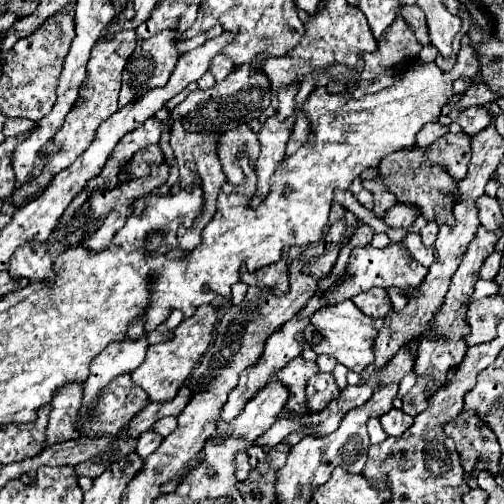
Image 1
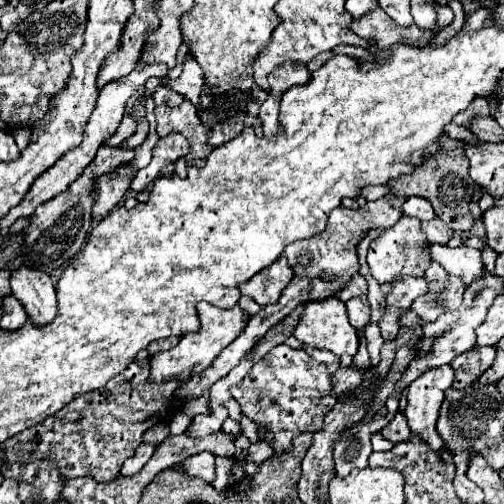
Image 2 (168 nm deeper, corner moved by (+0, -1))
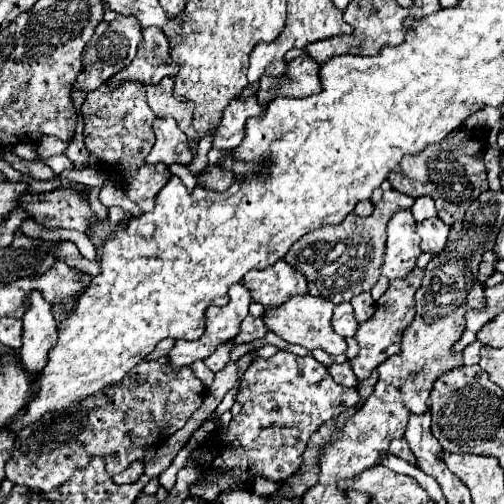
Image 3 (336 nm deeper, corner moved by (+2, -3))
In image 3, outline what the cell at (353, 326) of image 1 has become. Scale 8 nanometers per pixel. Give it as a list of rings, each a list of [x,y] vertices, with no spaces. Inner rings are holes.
[[[296,294],[296,296],[290,296],[282,306],[266,310],[262,314],[262,318],[264,318],[266,328],[270,332],[274,332],[276,336],[280,336],[282,340],[286,340],[290,344],[298,344],[298,346],[302,346],[306,350],[322,348],[324,352],[336,356],[336,354],[346,352],[346,340],[342,336],[338,336],[330,326],[332,310],[334,310],[334,304],[330,300],[310,296],[310,294]]]

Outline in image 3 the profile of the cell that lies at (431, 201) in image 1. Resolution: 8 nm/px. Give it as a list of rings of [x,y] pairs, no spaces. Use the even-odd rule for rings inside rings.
[[[462,124],[456,128],[456,132],[448,134],[440,144],[432,144],[424,148],[424,152],[418,152],[416,156],[404,156],[400,160],[400,170],[394,170],[388,174],[392,188],[398,192],[404,192],[412,198],[418,196],[432,196],[436,202],[438,216],[444,222],[460,220],[460,192],[462,192],[462,218],[472,204],[484,190],[488,190],[488,178],[486,178],[486,166],[484,166],[484,150],[488,128],[470,128]]]

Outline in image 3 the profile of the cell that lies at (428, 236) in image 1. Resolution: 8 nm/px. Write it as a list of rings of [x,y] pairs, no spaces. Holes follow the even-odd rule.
[[[428,218],[420,224],[416,224],[416,234],[420,236],[420,250],[438,254],[444,250],[448,240],[450,226],[444,224],[440,218]]]

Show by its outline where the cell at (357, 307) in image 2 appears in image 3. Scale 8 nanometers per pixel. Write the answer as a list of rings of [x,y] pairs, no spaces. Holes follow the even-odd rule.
[[[340,304],[334,308],[334,314],[332,314],[332,328],[334,332],[338,332],[342,338],[348,338],[348,336],[354,336],[356,334],[356,328],[358,328],[358,322],[354,318],[354,310],[352,310],[352,304]]]

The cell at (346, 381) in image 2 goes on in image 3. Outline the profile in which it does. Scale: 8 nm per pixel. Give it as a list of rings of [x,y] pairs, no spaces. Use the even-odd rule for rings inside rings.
[[[414,268],[406,278],[400,278],[400,280],[390,280],[390,288],[386,290],[386,294],[376,302],[376,310],[374,314],[358,326],[358,332],[356,332],[356,342],[360,346],[360,352],[356,358],[350,360],[352,364],[352,370],[354,374],[358,376],[358,380],[364,380],[372,374],[374,368],[378,368],[386,358],[390,358],[392,354],[400,352],[400,332],[412,324],[414,320],[414,294],[416,290],[420,288],[420,282],[422,282],[422,276],[424,276],[424,270],[420,268]]]

